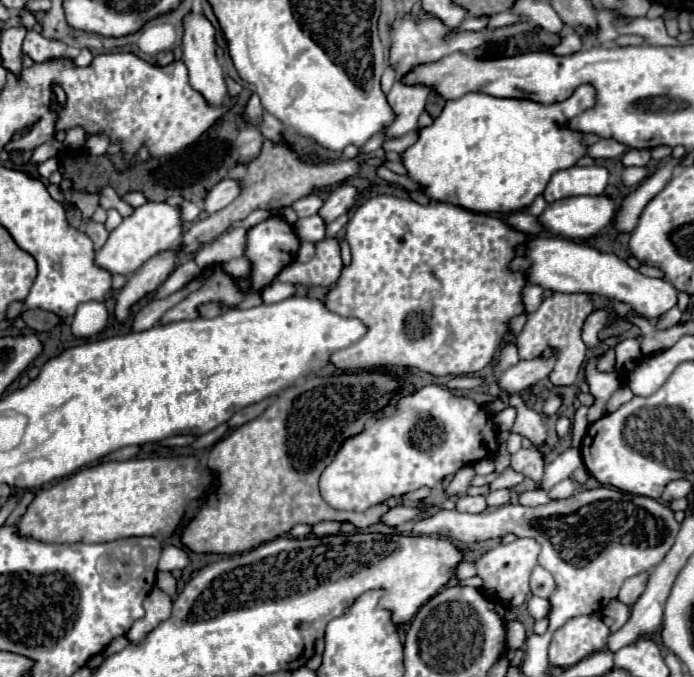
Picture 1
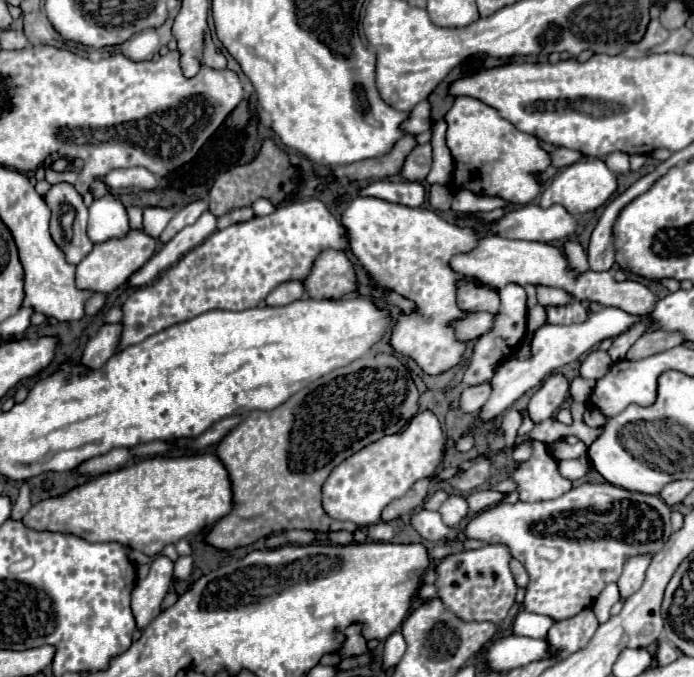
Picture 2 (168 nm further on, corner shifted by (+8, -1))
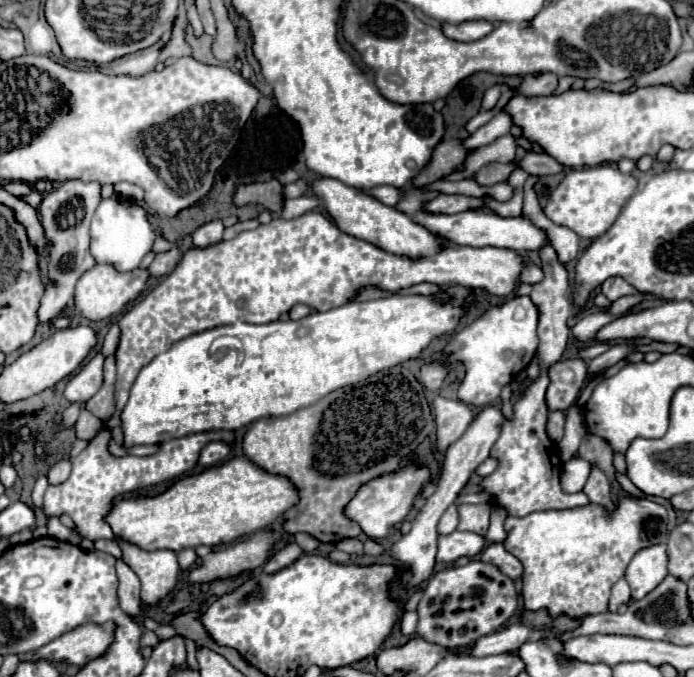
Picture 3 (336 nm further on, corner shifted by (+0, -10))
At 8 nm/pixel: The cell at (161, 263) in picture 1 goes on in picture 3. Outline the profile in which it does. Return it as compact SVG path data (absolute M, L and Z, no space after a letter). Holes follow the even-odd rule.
M220 219L210 221L210 223L198 227L198 229L192 233L194 247L210 247L210 245L222 241L222 233L224 233L222 221L220 221Z

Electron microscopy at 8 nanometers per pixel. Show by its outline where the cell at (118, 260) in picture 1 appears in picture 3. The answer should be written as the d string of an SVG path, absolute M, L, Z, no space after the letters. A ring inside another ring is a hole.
M104 263L104 265L94 265L92 269L88 269L76 283L76 291L74 291L74 303L78 307L78 311L90 319L90 321L100 321L112 315L118 315L124 311L124 307L134 301L140 291L144 289L146 281L148 281L148 269L134 269L128 273L118 271L114 265Z

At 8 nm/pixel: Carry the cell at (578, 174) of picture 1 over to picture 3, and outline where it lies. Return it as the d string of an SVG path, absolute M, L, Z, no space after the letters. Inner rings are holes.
M608 163L588 169L586 167L572 169L566 173L562 183L550 195L544 213L552 223L564 225L576 231L580 237L596 239L610 229L610 225L616 221L618 213L622 211L626 201L636 193L636 189L638 189L638 181L632 175L624 175L614 165Z

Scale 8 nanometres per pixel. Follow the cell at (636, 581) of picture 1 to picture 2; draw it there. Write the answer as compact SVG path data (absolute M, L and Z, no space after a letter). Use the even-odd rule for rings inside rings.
M638 554L638 556L630 556L624 562L624 572L618 578L618 588L620 588L620 598L622 600L632 596L642 586L650 560L652 560L650 554Z

